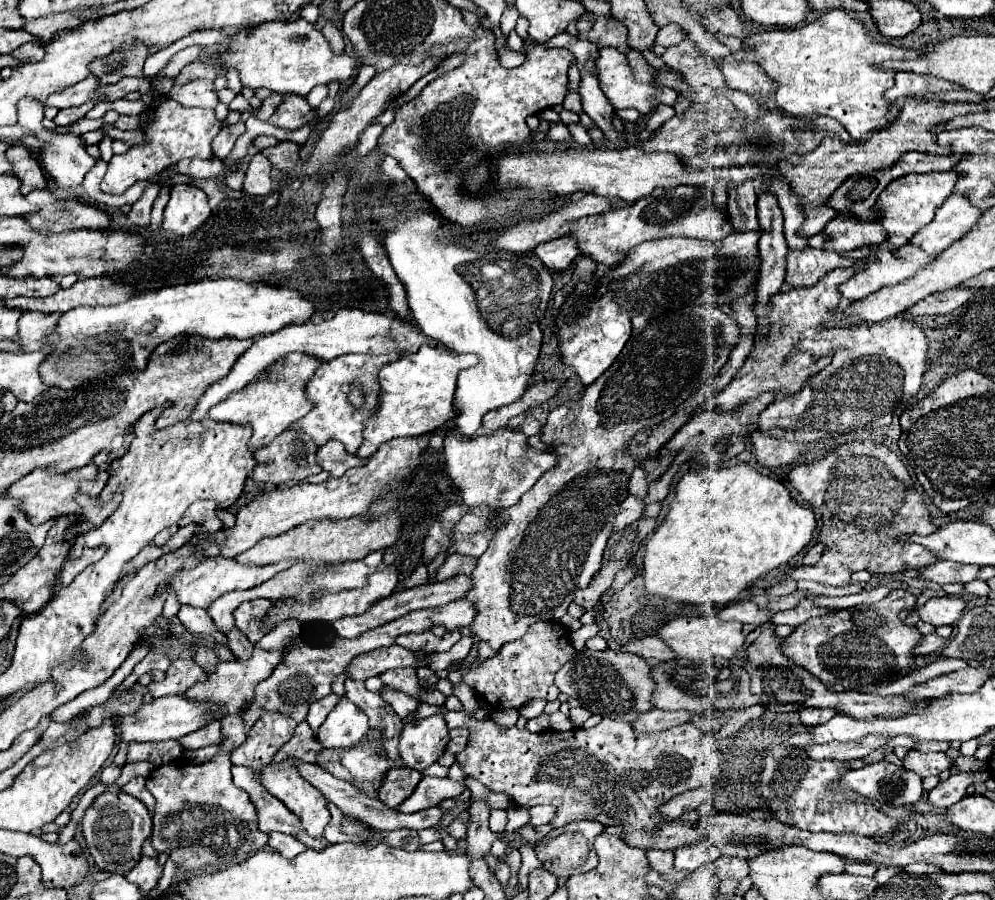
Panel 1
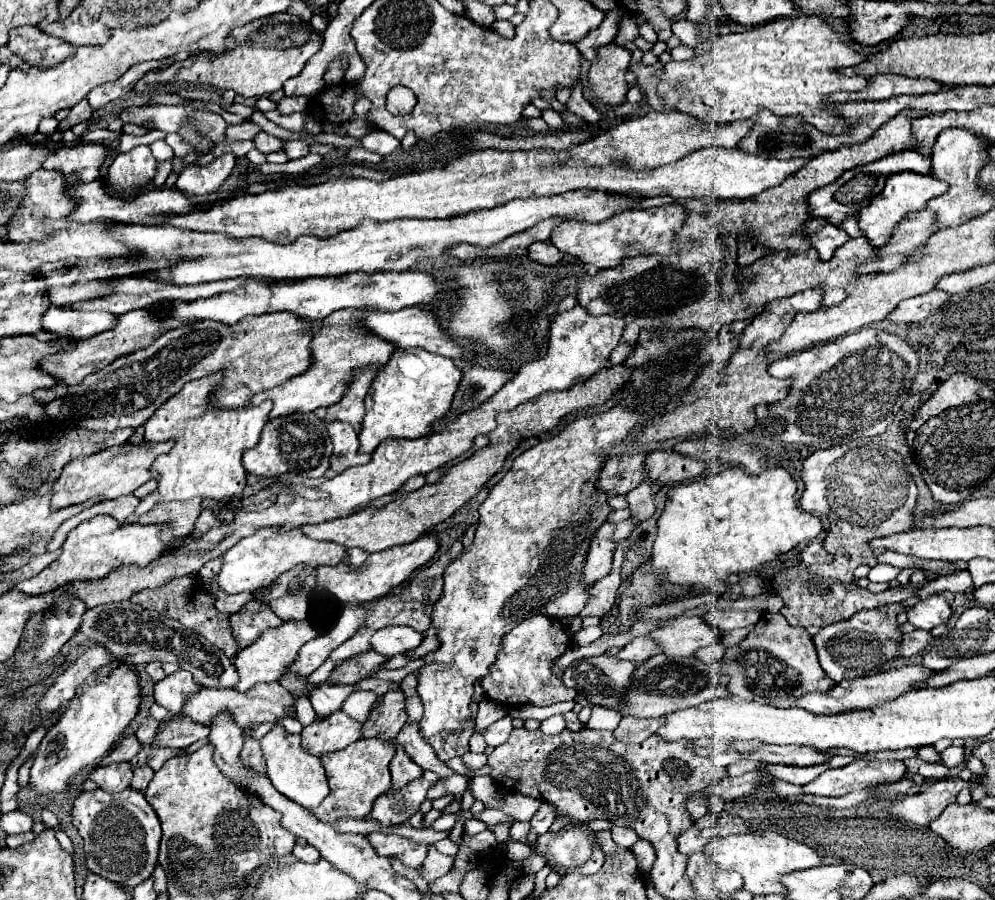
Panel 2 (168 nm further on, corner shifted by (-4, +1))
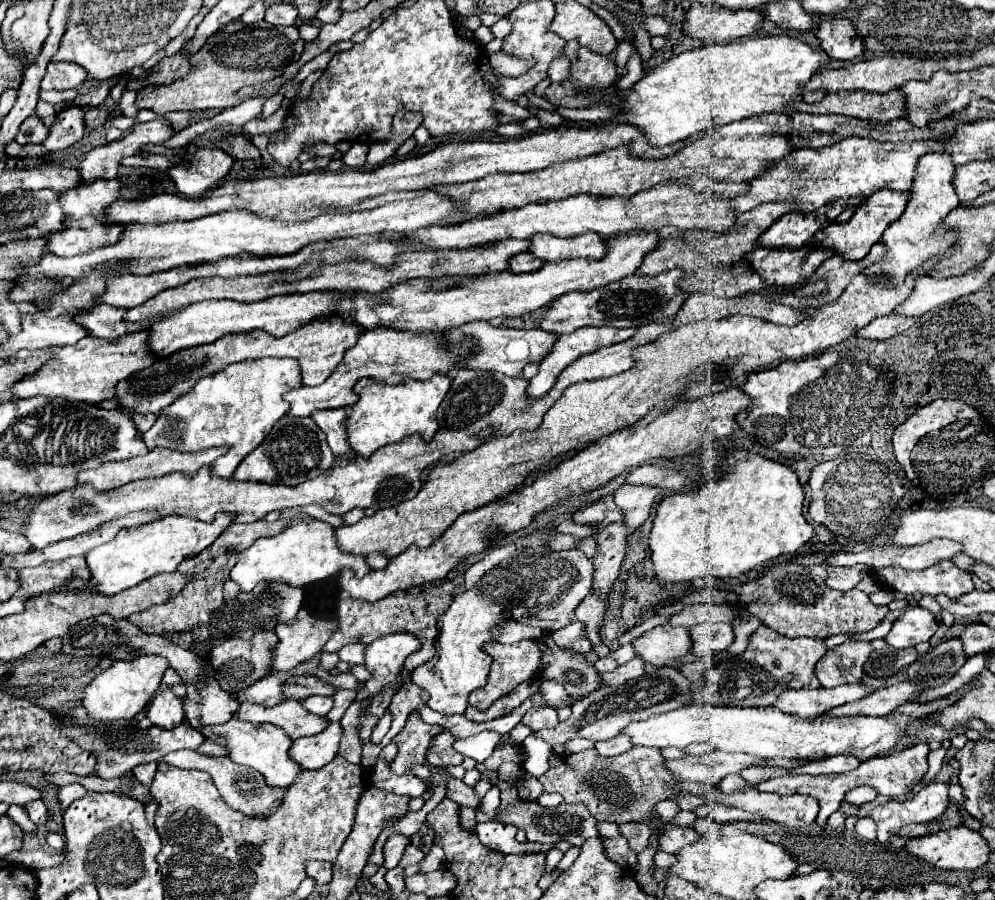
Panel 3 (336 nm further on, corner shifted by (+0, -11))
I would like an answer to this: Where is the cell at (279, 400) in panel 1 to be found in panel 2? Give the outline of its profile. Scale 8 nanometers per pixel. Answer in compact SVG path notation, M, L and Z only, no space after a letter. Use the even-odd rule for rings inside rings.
M341 309L333 314L329 314L323 319L323 330L311 340L311 366L299 374L289 378L287 382L271 388L257 392L255 396L249 398L245 406L255 406L269 398L273 402L273 410L269 414L269 420L277 416L289 416L295 412L315 412L319 408L327 408L335 402L341 400L349 380L351 380L351 370L363 368L367 364L377 364L383 366L389 356L393 354L393 346L385 344L381 338L371 336L363 332L357 326L357 318L361 318L360 309Z

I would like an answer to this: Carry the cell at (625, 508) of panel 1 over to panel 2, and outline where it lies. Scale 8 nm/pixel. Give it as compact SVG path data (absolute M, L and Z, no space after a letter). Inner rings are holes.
M603 524L597 530L595 538L591 540L587 562L583 568L583 582L589 586L593 582L597 582L599 578L607 576L611 570L611 558L613 558L613 550L615 550L613 532L615 532L615 524Z

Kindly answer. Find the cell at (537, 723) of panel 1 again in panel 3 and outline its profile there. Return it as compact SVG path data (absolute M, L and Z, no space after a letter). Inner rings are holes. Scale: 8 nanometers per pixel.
M520 722L510 731L509 735L516 743L522 744L525 738L531 733L532 730Z

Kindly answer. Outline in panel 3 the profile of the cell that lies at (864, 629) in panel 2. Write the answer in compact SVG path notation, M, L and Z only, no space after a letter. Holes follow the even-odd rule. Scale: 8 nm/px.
M869 642L841 644L827 650L827 654L817 662L815 674L823 688L835 688L841 684L855 684L863 678L863 664L871 654Z

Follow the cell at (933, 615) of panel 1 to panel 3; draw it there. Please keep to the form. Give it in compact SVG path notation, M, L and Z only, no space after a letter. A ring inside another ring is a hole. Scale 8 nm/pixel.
M915 606L893 622L891 632L885 636L885 642L897 650L913 648L919 642L927 642L935 632L937 624L933 614L921 606Z

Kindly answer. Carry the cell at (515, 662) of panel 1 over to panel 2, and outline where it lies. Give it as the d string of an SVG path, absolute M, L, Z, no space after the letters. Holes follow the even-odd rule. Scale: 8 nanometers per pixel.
M533 616L521 622L503 638L503 648L499 650L497 660L491 664L489 674L481 678L481 686L485 696L491 702L501 704L503 708L517 708L523 704L535 706L549 706L563 700L575 700L577 692L565 688L563 674L555 674L555 660L565 654L571 646L571 636L565 626L557 618L547 616Z

